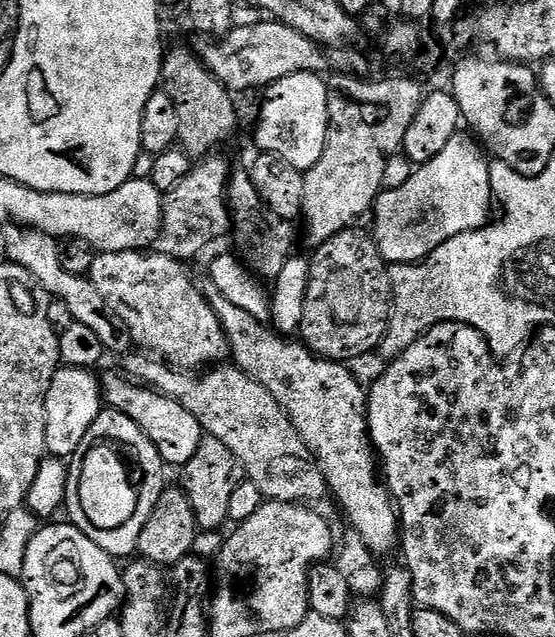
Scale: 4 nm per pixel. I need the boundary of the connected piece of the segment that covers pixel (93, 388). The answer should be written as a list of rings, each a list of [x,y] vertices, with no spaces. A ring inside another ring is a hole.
[[[61,366],[56,372],[50,385],[50,393],[44,402],[46,409],[46,451],[52,457],[71,457],[82,445],[82,437],[90,433],[90,425],[100,415],[102,410],[102,383],[99,378],[95,379],[93,372],[86,367]]]

